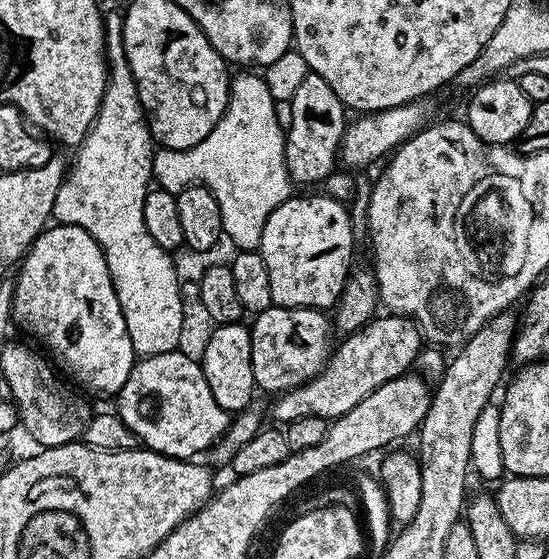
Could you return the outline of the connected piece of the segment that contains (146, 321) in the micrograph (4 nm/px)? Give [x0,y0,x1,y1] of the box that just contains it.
[52,42,184,356]

